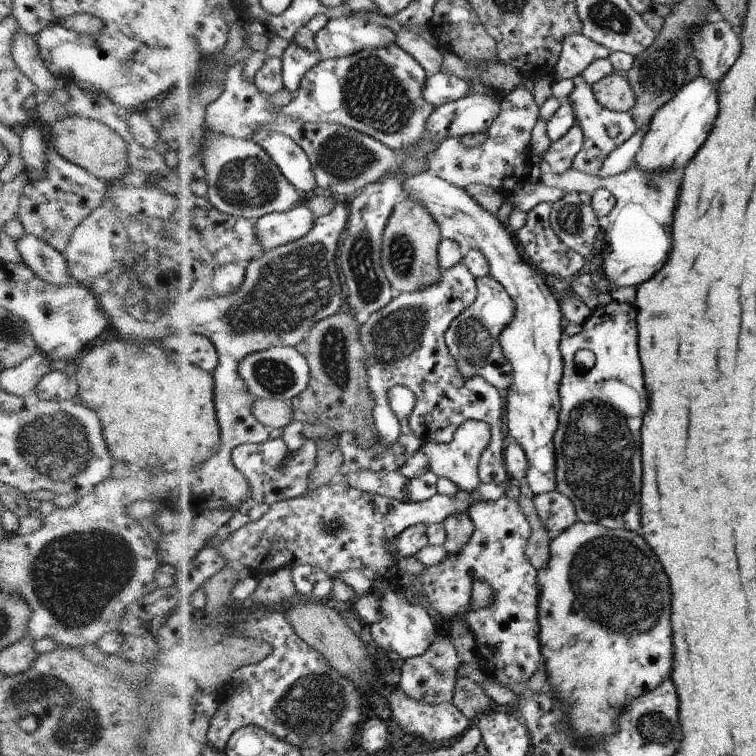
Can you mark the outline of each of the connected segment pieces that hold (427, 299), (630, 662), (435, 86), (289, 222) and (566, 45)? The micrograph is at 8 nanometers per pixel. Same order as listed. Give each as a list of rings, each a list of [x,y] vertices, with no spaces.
[[[460,262],[455,264],[454,267],[445,269],[443,278],[438,280],[436,284],[416,292],[397,294],[388,306],[380,308],[379,311],[374,312],[366,320],[362,327],[362,342],[364,342],[364,346],[366,346],[368,354],[370,354],[366,362],[369,365],[368,380],[370,388],[372,388],[372,394],[374,394],[378,404],[375,418],[382,436],[382,444],[386,446],[386,450],[392,450],[394,444],[400,440],[403,428],[399,416],[391,404],[390,391],[395,386],[404,385],[405,387],[413,388],[414,392],[416,392],[418,406],[416,406],[416,410],[411,416],[411,424],[423,442],[434,440],[434,442],[449,443],[454,438],[457,428],[468,420],[486,422],[491,432],[491,438],[478,460],[477,471],[480,482],[482,484],[503,484],[506,487],[504,496],[518,501],[521,494],[519,483],[515,483],[510,478],[503,459],[505,430],[502,428],[502,396],[494,388],[494,385],[488,384],[487,380],[484,380],[482,376],[464,377],[459,370],[459,365],[456,364],[455,358],[451,356],[450,349],[446,343],[448,327],[454,322],[456,316],[462,314],[465,308],[470,307],[475,302],[477,295],[478,284],[475,276],[472,276],[467,265]]]
[[[576,521],[570,528],[560,531],[550,541],[550,560],[544,568],[538,570],[538,615],[539,615],[539,643],[542,645],[543,665],[548,675],[550,692],[559,700],[560,708],[566,706],[566,718],[574,732],[576,745],[582,748],[594,748],[596,744],[604,744],[608,736],[616,736],[620,732],[620,716],[627,710],[628,704],[632,704],[640,696],[648,691],[654,691],[668,678],[672,668],[672,630],[670,630],[670,586],[668,578],[662,572],[662,566],[658,564],[658,558],[650,550],[650,546],[638,536],[636,532],[628,532],[622,529],[609,529],[601,524]]]
[[[436,72],[436,74],[428,76],[424,98],[436,108],[447,102],[466,97],[468,92],[472,90],[471,83],[474,83],[474,81]]]
[[[305,203],[297,204],[288,212],[275,212],[258,219],[256,232],[266,251],[308,236],[316,226],[316,214]]]
[[[572,34],[563,43],[558,66],[555,67],[556,79],[572,79],[580,75],[598,59],[606,59],[611,50],[596,43],[584,34]]]

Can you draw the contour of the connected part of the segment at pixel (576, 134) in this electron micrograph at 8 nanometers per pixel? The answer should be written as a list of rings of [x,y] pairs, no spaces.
[[[574,126],[556,142],[550,142],[549,148],[543,152],[542,158],[550,172],[560,175],[571,169],[573,158],[582,148],[584,135],[580,126]]]

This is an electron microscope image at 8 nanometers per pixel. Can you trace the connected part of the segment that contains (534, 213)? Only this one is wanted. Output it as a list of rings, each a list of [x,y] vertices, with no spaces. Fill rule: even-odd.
[[[540,203],[536,208],[532,208],[527,212],[526,223],[517,232],[513,233],[522,254],[528,260],[532,260],[532,264],[544,272],[546,276],[552,275],[559,279],[561,286],[561,278],[570,278],[570,276],[578,275],[582,266],[584,266],[584,257],[578,254],[576,250],[568,248],[566,243],[563,243],[556,233],[553,231],[550,222],[550,214],[552,211],[551,203]]]

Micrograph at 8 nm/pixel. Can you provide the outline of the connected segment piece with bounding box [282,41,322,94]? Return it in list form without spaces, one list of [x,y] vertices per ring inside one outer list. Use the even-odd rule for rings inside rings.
[[[292,41],[282,55],[284,61],[285,88],[297,94],[308,72],[322,61],[318,51],[310,52],[298,42]]]

